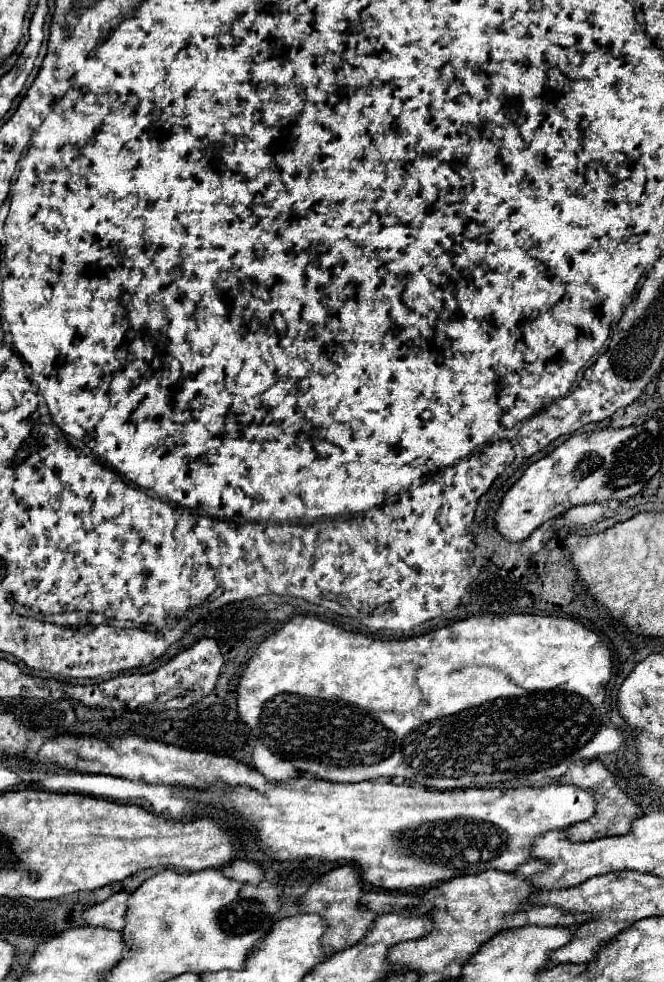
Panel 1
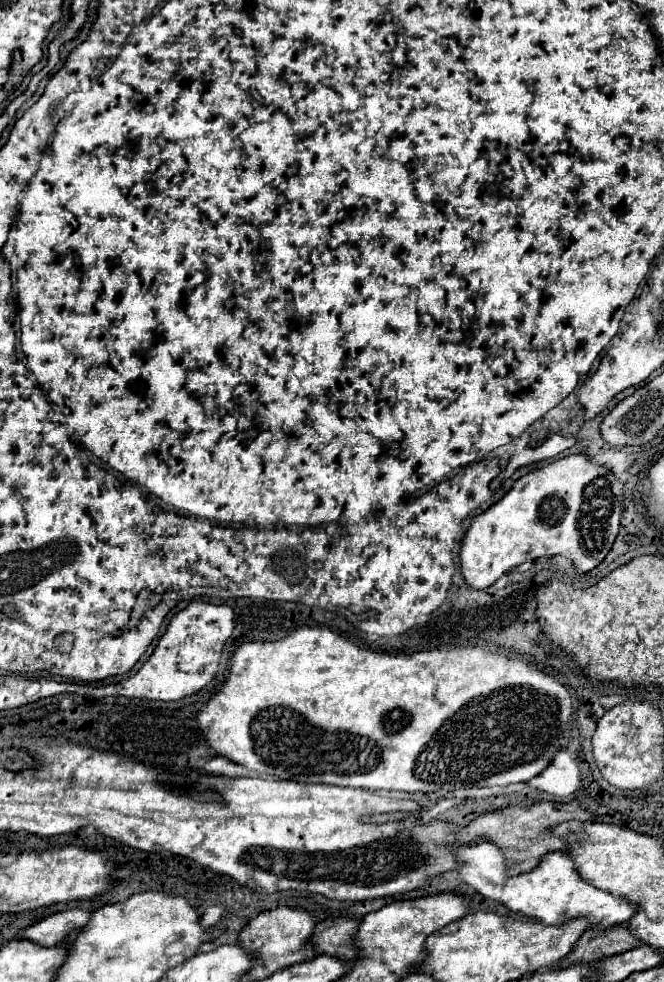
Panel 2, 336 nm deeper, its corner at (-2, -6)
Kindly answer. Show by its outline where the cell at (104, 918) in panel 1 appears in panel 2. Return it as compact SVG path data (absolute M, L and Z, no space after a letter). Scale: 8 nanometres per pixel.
M70 909L62 911L50 917L44 917L42 921L18 931L18 939L26 939L32 943L38 943L42 947L56 947L60 945L72 931L80 931L88 919L90 911L84 909Z

